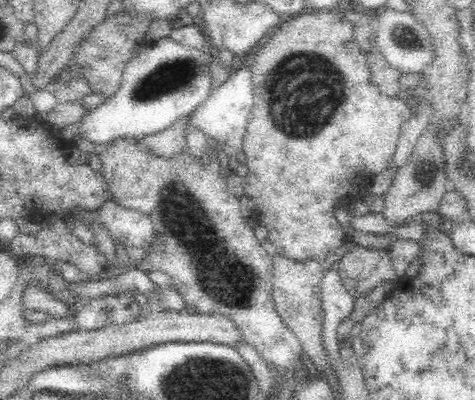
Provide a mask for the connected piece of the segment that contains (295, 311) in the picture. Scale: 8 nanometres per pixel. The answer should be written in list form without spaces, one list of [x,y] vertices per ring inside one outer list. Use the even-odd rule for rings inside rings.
[[[276,253],[273,260],[273,299],[275,308],[285,325],[301,342],[303,352],[309,355],[318,370],[326,371],[326,353],[322,349],[320,330],[322,328],[322,311],[320,310],[319,292],[325,271],[320,263],[298,263]]]

